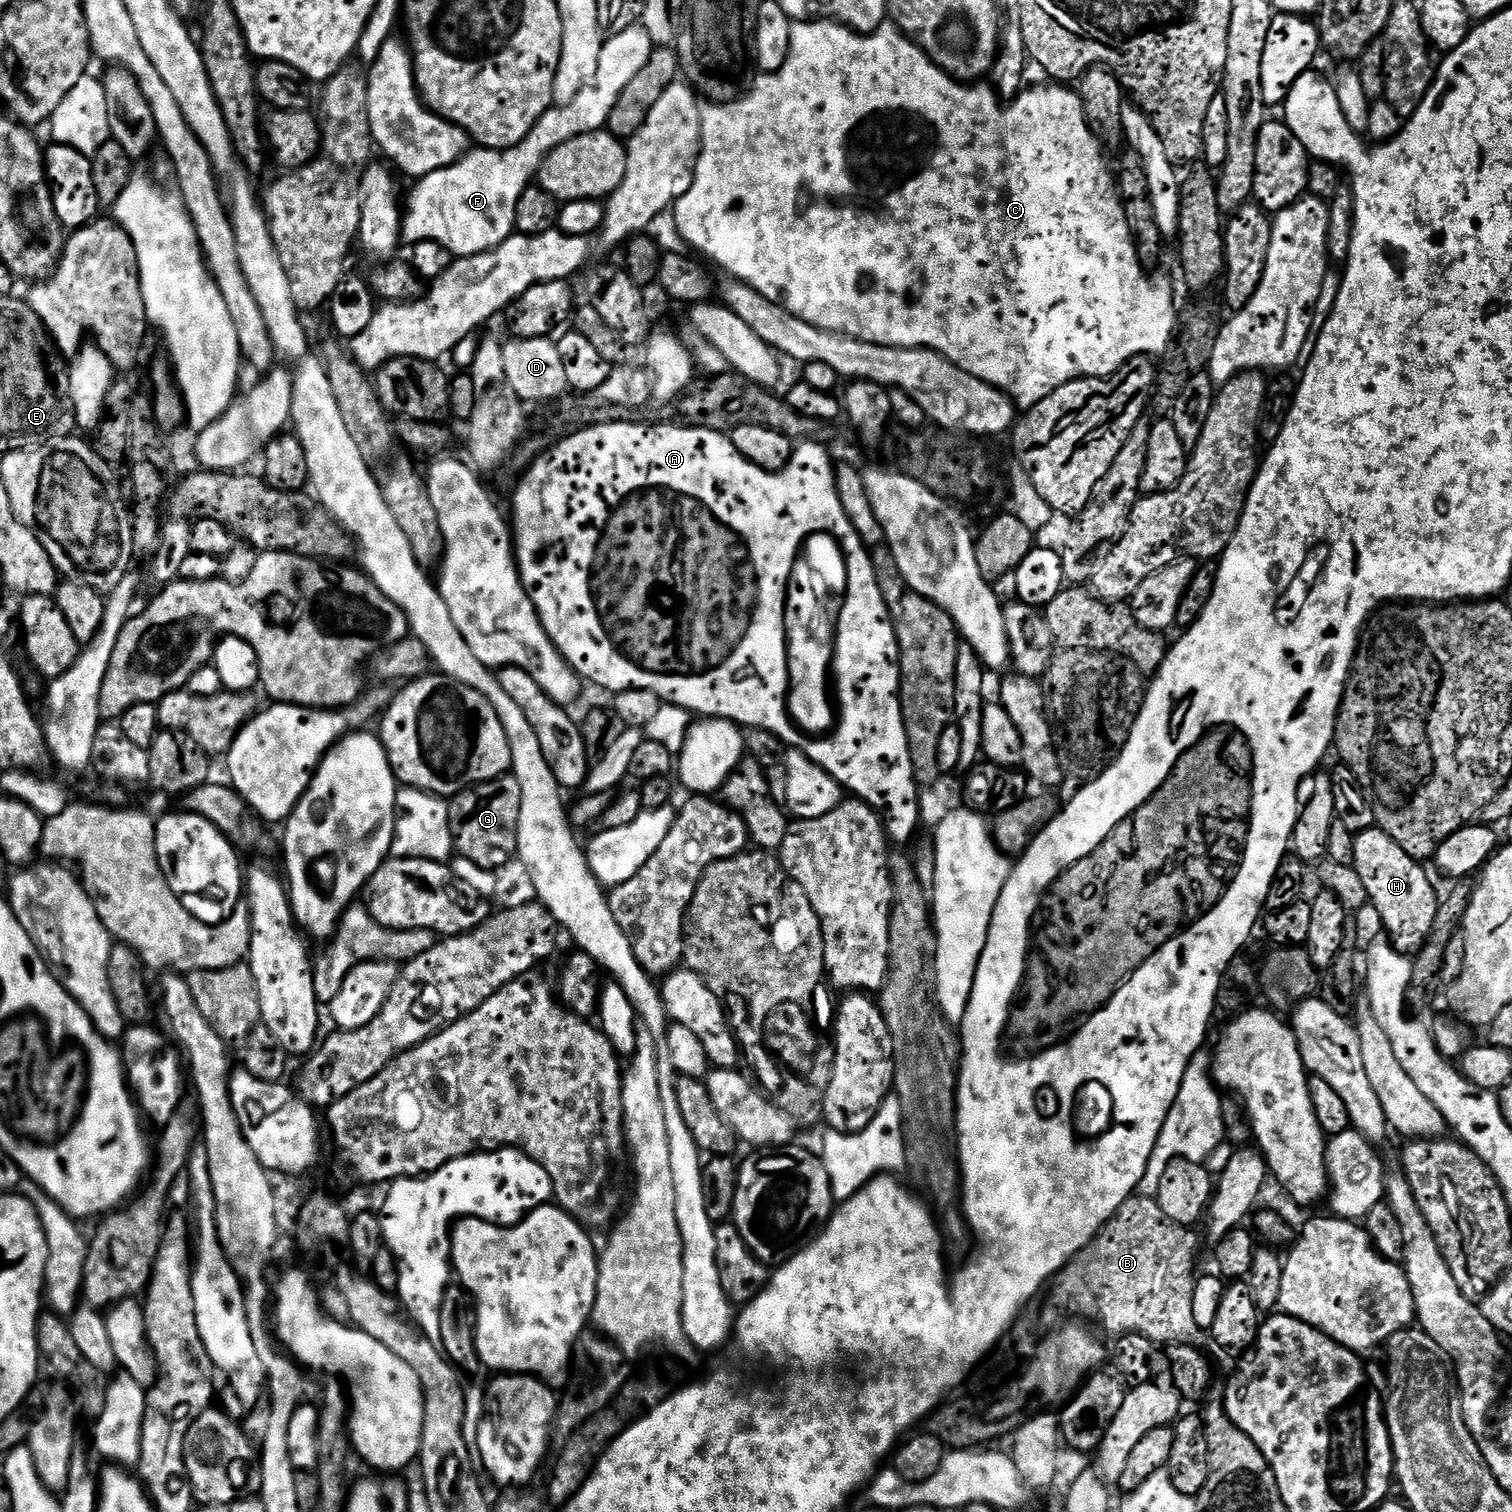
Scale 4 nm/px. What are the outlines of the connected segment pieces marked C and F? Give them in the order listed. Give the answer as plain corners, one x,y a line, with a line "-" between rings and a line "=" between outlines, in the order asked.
798,20
792,25
792,41
790,42
790,54
786,62
776,72
765,72
757,75
751,81
750,87
739,100
733,100
731,104
705,103
700,109
700,157
696,160
696,173
694,182
686,194
677,200
674,205
676,212
676,228
680,236
692,248
701,252
701,257
709,256
716,263
725,268
725,273
731,274
735,279
743,280
750,285
755,292
760,292
770,302
783,304
784,309
822,330
841,332
847,336
853,336
866,342
874,342
882,346
894,346
895,348
929,348
937,352
939,356
945,356
950,362
954,362
966,374
974,374
974,378
982,378
990,386
999,388
1012,398
1012,403
1017,409
1027,410
1033,408
1042,398
1054,394
1058,386
1066,386
1066,382
1079,380
1086,376
1108,376
1116,372
1131,356
1145,354
1163,354
1168,350
1168,343
1172,335
1176,333
1176,318
1178,307
1172,297
1172,284
1168,280
1160,280
1156,288
1152,280
1147,276
1145,265
1141,264
1140,256
1136,252
1136,242
1132,239
1132,231
1126,222
1126,210
1124,201
1120,199
1118,180
1108,169
1108,160
1104,157
1106,148
1092,132
1088,125
1086,114
1083,110
1083,102
1079,91
1061,86
1056,82
1044,82
1041,88
1029,87
1019,94
1011,97
1003,108
1001,97
996,95
995,88
984,82
965,82
955,79
944,72
934,63
925,52
918,47
913,40
909,40
895,24
885,22
878,30
870,33
856,32
847,24
838,24
834,20
=
643,26
607,37
598,58
598,74
578,90
574,102
557,104
542,114
522,142
512,148
473,147
456,163
419,177
402,216
403,243
415,246
421,240
433,240
449,248
456,258
497,248
507,236
513,235
518,198
522,198
522,190
537,179
546,157
558,146
582,134
601,131
607,125
618,94
622,94
634,74
650,62
653,47
650,34

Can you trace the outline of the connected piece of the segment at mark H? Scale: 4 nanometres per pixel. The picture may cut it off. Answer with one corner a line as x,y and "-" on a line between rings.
1379,826
1355,833
1352,849
1354,850
1352,864
1356,869
1358,878
1362,878
1362,886
1366,886
1366,894
1371,907
1376,907
1376,912
1380,915
1385,930
1388,931
1386,933
1387,939
1399,952
1405,954
1419,952
1420,947
1424,945
1430,930
1434,926
1434,918
1438,907
1436,888
1432,885
1427,870
1424,869
1427,867
1421,861
1410,858
1410,854
1406,854
1406,850
1402,850
1402,846
1398,842
1394,842
1394,838
1390,838
1390,834
1383,832

